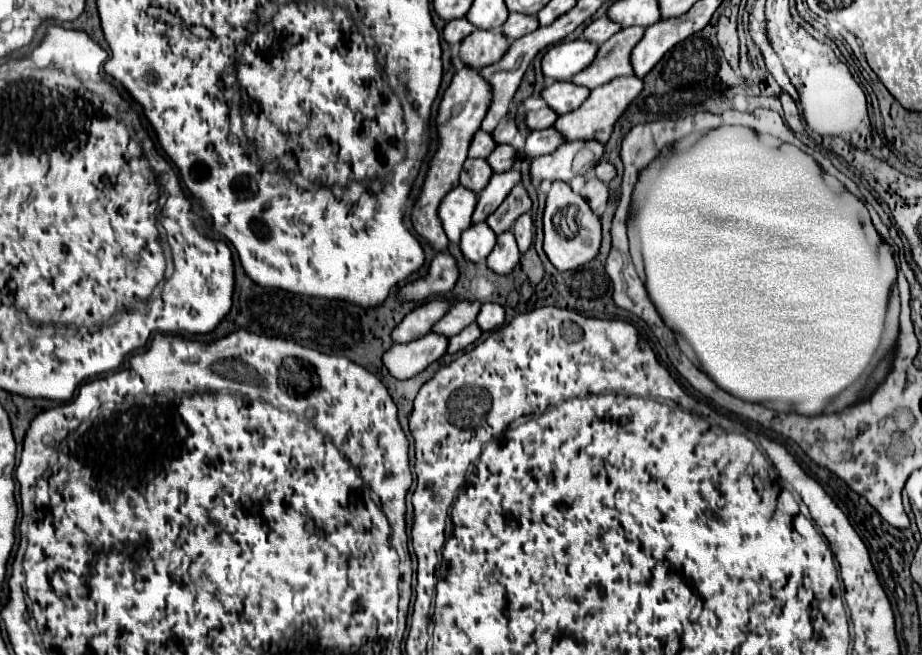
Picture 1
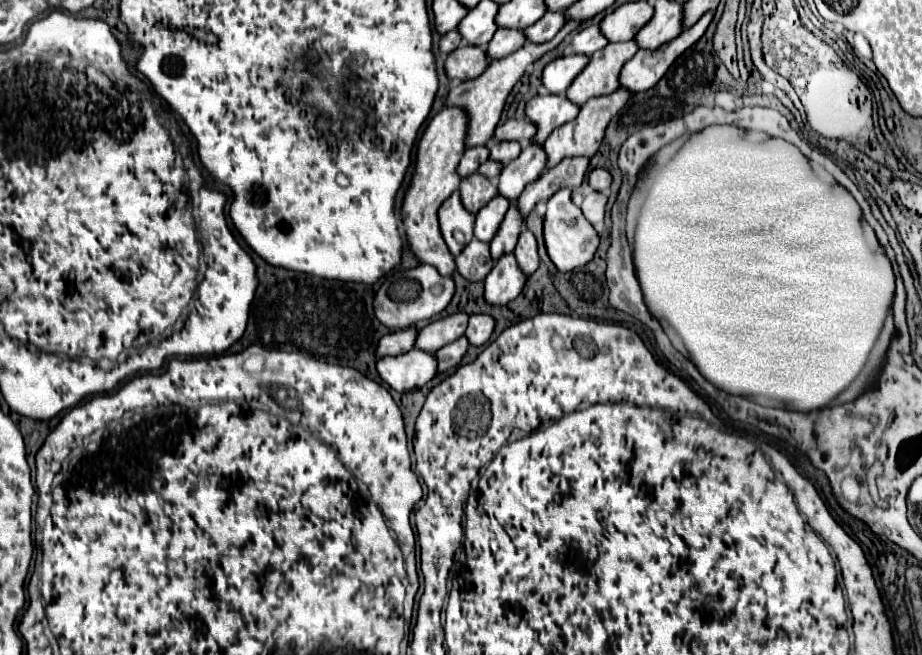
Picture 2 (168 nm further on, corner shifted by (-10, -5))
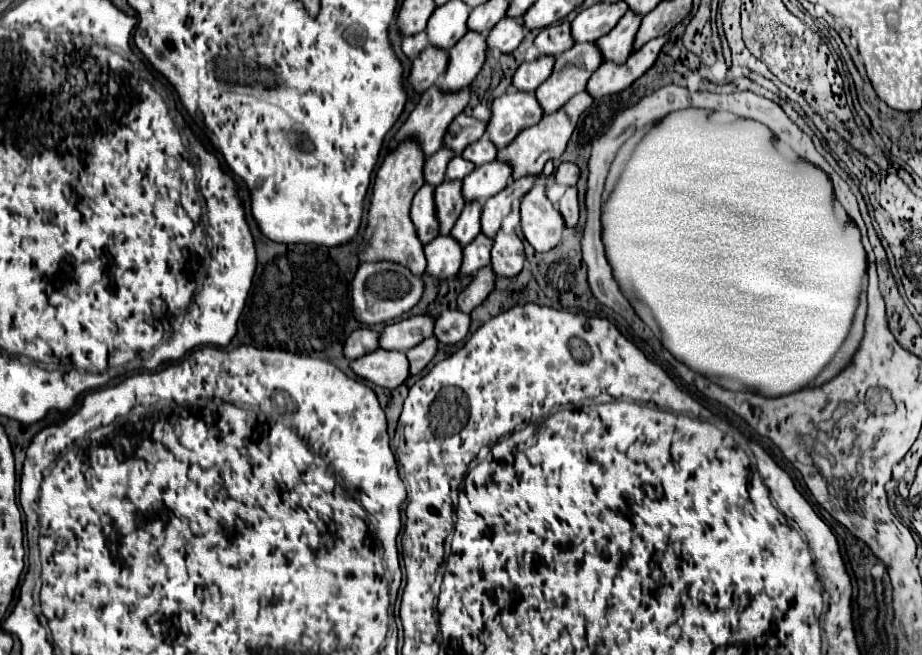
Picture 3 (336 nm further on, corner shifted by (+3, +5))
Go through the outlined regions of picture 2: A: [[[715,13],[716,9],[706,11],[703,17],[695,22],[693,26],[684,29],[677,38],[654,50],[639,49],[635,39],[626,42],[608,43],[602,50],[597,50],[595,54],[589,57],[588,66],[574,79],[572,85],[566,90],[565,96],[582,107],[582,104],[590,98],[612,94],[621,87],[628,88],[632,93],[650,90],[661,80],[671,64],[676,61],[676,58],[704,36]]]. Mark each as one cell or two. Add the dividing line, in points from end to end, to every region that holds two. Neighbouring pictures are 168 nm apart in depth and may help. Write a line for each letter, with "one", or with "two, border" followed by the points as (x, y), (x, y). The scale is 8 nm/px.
A: two, border (639, 49), (619, 72), (619, 83), (621, 86)

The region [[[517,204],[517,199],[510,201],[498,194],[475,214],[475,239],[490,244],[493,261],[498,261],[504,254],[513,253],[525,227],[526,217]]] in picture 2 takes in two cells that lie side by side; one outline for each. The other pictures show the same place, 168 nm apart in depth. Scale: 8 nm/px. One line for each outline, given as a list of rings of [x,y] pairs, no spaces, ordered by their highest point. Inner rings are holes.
[[[498,194],[492,201],[488,202],[487,206],[475,214],[474,236],[475,239],[481,242],[490,243],[506,212],[509,210],[511,201]]]
[[[511,200],[509,210],[500,223],[498,231],[490,244],[490,253],[493,261],[498,261],[504,254],[513,253],[523,227],[526,224],[526,217],[522,215],[518,200]]]

